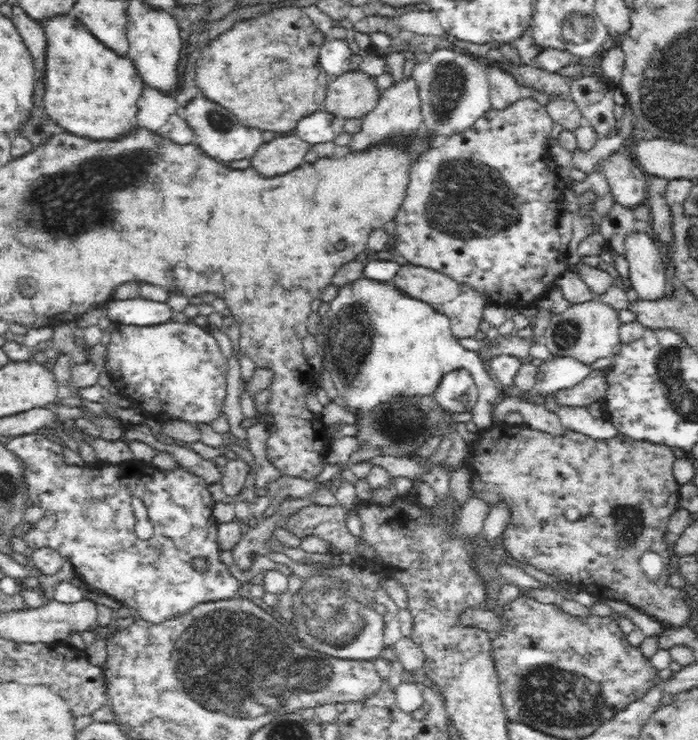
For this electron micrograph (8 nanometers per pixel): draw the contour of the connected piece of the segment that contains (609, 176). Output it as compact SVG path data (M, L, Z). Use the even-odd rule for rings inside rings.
M623 153L603 160L606 179L614 200L626 210L646 204L649 178Z

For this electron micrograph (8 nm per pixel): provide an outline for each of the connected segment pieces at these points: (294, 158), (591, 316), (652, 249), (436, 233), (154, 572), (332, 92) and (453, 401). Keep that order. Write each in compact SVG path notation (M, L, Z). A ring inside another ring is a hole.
M287 134L263 143L252 159L252 168L256 168L268 178L288 175L306 165L306 156L314 150L314 143L302 140L296 135Z
M600 301L575 303L562 314L554 316L539 338L555 357L570 356L585 366L594 366L598 360L614 359L619 344L618 312Z
M638 231L627 234L622 254L628 262L626 283L635 289L638 296L652 300L664 294L664 258L650 234Z
M526 98L518 100L507 110L494 111L490 110L474 123L470 130L464 134L456 134L445 139L439 146L425 148L410 162L408 169L408 181L405 186L405 197L403 198L400 208L394 217L394 230L392 230L392 240L395 244L395 254L406 258L408 262L429 268L430 270L440 271L448 275L460 284L470 288L477 294L482 295L487 302L492 304L506 306L515 306L517 308L533 306L534 298L544 290L553 288L556 280L562 276L568 267L565 262L566 247L560 239L560 216L565 212L565 204L560 194L563 192L563 176L560 174L557 165L550 156L550 134L552 134L552 117L546 111L536 98Z
M44 431L12 436L12 438L8 440L6 446L11 449L12 452L15 452L16 455L20 455L20 457L24 457L24 459L28 461L28 483L30 483L30 492L28 492L28 495L30 495L30 502L31 505L38 505L44 510L44 517L34 525L35 527L32 531L26 535L22 535L22 538L34 549L38 549L42 546L50 546L58 550L64 557L68 557L73 564L76 575L97 591L114 597L119 600L119 602L123 603L124 607L133 607L134 610L137 610L140 617L148 619L148 621L160 621L169 617L172 613L186 612L194 608L198 603L228 598L229 596L234 596L238 592L241 586L240 580L238 580L238 578L234 576L234 572L230 572L230 568L220 560L221 553L218 551L218 546L216 545L218 524L213 516L215 502L212 500L210 490L208 490L209 484L204 481L202 476L198 476L198 474L186 470L184 466L179 464L174 468L162 470L156 466L142 464L138 460L126 461L118 464L97 460L88 467L86 467L86 465L69 465L63 461L63 447L59 444L56 446L56 442L48 435L44 435ZM132 496L137 496L144 500L144 504L146 504L146 508L148 508L148 522L152 522L152 528L154 528L154 532L152 532L150 538L140 538L140 536L136 534L137 520L130 502ZM196 560L202 560L204 564L208 564L208 568L198 568L198 566L196 566Z
M360 71L348 72L331 78L321 111L342 119L361 118L374 110L380 95L374 79Z
M458 369L444 376L434 398L439 406L452 412L475 412L479 402L479 388L472 373Z

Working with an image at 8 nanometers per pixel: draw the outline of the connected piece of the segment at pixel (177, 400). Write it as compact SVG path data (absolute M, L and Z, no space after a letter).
M184 318L160 326L117 324L110 331L105 362L107 375L119 387L121 394L129 399L130 406L139 410L142 416L208 424L223 410L227 395L228 359L220 352L210 331Z

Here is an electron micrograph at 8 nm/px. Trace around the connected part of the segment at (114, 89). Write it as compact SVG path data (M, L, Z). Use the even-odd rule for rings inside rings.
M73 12L54 13L40 21L42 33L46 40L45 64L42 78L46 84L44 92L45 110L68 132L84 136L90 140L116 138L124 128L136 124L136 98L144 88L144 82L135 65L125 56L116 53L107 44L94 37L84 21Z

